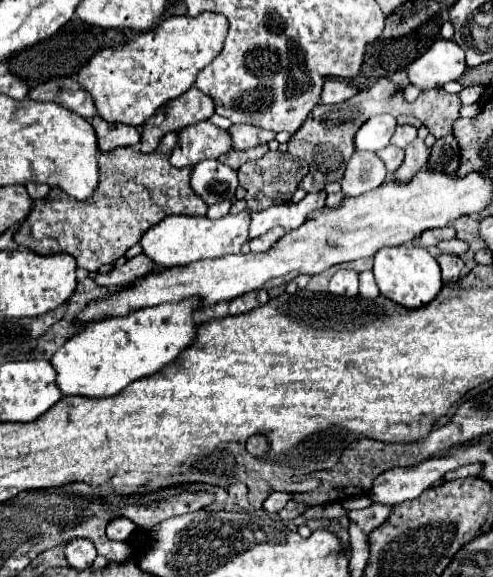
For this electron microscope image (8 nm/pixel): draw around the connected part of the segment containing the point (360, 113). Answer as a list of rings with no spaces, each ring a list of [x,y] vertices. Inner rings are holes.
[[[381,78],[377,80],[375,86],[371,86],[369,90],[361,90],[359,94],[355,94],[353,98],[337,104],[337,106],[325,106],[325,104],[317,104],[313,108],[313,114],[309,114],[309,118],[305,120],[305,126],[301,126],[301,130],[297,130],[289,144],[289,154],[297,156],[301,160],[305,160],[309,164],[309,174],[303,178],[301,188],[307,192],[319,192],[325,188],[327,182],[335,182],[341,178],[343,170],[345,170],[345,162],[351,158],[351,154],[355,152],[355,134],[357,130],[365,124],[365,120],[369,120],[371,116],[383,114],[383,112],[391,112],[393,116],[399,114],[411,114],[423,120],[423,124],[429,128],[431,134],[435,134],[437,138],[447,136],[453,132],[453,122],[459,118],[459,110],[461,110],[461,100],[459,96],[451,94],[451,106],[449,106],[449,114],[437,110],[437,120],[431,120],[433,116],[429,116],[427,112],[417,112],[417,104],[415,102],[407,102],[403,90],[389,78]],[[441,114],[445,114],[445,120],[441,120]]]

